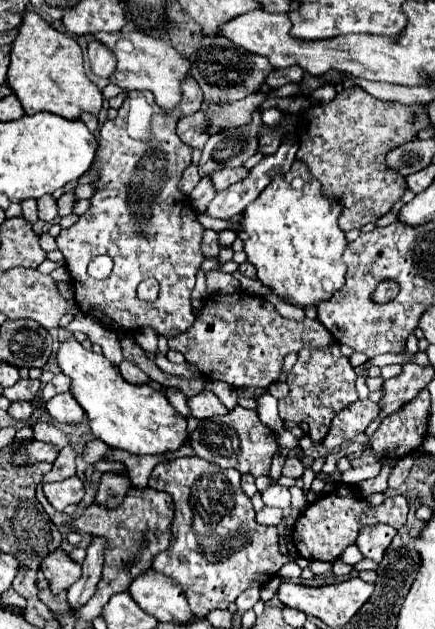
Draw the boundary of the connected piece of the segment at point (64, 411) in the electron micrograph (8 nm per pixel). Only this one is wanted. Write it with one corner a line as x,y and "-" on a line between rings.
69,391
47,401
47,411
59,423
81,423
85,417
83,407
75,401
75,397

